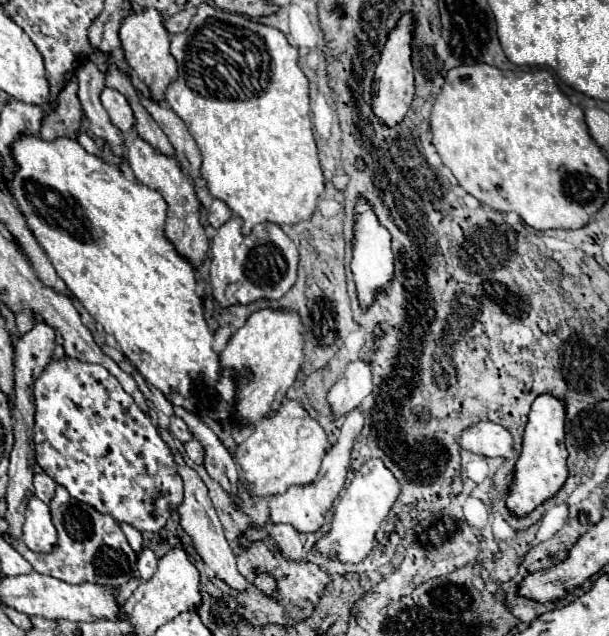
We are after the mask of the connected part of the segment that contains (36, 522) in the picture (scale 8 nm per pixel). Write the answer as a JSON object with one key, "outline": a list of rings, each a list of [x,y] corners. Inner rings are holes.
{"outline":[[[37,497],[29,499],[21,539],[35,553],[51,553],[57,547],[57,531],[49,507]]]}

